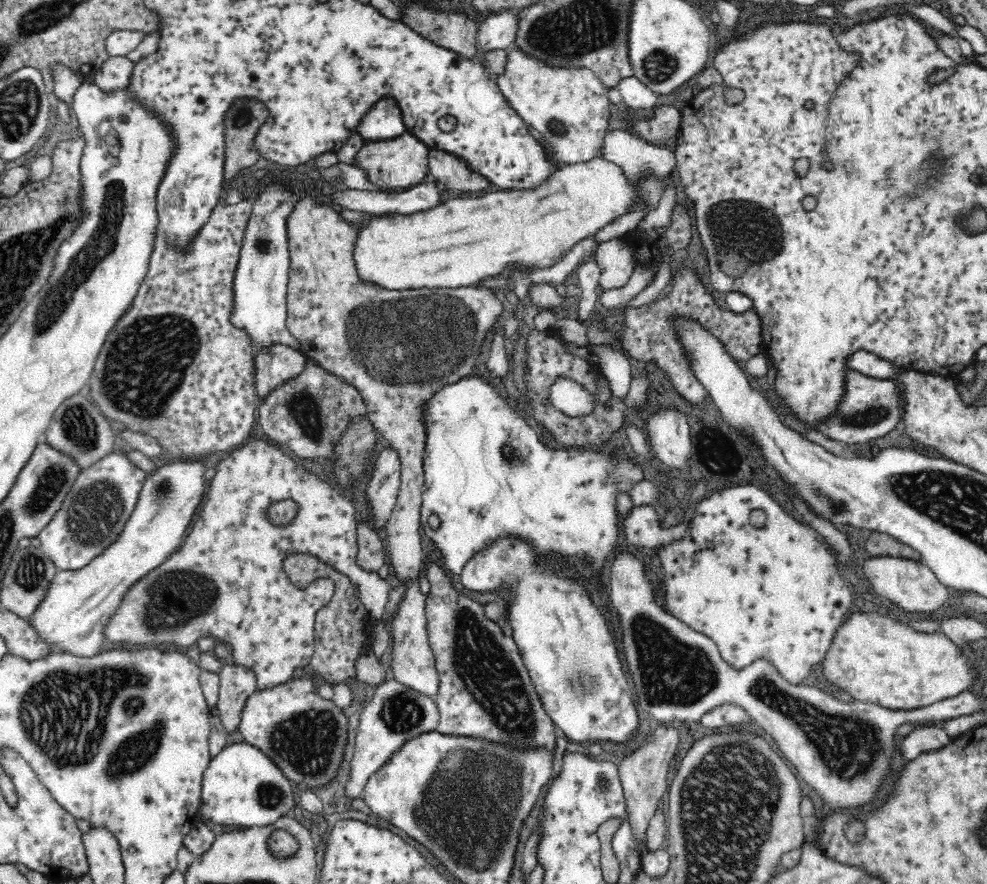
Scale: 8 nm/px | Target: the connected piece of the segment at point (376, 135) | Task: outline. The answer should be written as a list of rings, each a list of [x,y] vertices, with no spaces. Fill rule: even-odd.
[[[394,99],[378,101],[362,119],[357,132],[365,142],[393,141],[406,133],[402,113]]]

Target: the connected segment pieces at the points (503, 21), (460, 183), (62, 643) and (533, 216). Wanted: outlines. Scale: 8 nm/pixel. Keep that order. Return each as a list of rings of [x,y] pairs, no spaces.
[[[514,10],[502,11],[490,15],[477,30],[478,63],[482,64],[484,71],[489,52],[502,49],[510,51],[516,34],[516,19]]]
[[[429,149],[427,161],[429,172],[446,185],[450,192],[480,192],[494,184],[459,154]]]
[[[173,461],[159,464],[154,471],[147,472],[136,506],[118,538],[86,566],[78,570],[57,571],[54,574],[54,578],[51,578],[46,586],[46,592],[42,594],[42,600],[38,602],[34,612],[25,619],[30,629],[34,629],[34,636],[38,637],[38,641],[47,646],[47,655],[72,654],[91,658],[102,650],[102,646],[106,646],[104,642],[107,626],[113,621],[129,590],[152,570],[162,566],[183,543],[184,534],[204,494],[204,470],[205,467],[198,461]]]
[[[600,156],[585,163],[555,169],[536,187],[500,189],[480,198],[449,199],[444,204],[416,214],[374,216],[364,223],[355,250],[357,267],[362,278],[388,290],[470,287],[478,280],[508,272],[508,264],[514,270],[528,272],[536,268],[550,268],[558,264],[576,244],[596,236],[620,217],[642,213],[644,218],[660,208],[666,192],[673,192],[676,196],[680,184],[672,180],[671,173],[658,175],[652,169],[645,169],[636,177],[628,177],[618,163]]]

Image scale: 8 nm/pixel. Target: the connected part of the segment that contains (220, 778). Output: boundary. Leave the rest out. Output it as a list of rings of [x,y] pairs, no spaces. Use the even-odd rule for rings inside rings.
[[[246,743],[225,746],[210,760],[202,774],[198,812],[201,822],[204,824],[212,822],[216,826],[246,826],[247,828],[268,826],[278,816],[284,816],[293,804],[294,793],[289,780],[282,776],[282,772],[274,762],[270,761],[270,758],[262,754],[256,747]]]

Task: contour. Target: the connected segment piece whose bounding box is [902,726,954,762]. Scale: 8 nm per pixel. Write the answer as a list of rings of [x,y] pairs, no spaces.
[[[920,727],[902,740],[903,758],[909,762],[921,754],[950,746],[954,740],[938,727]]]

